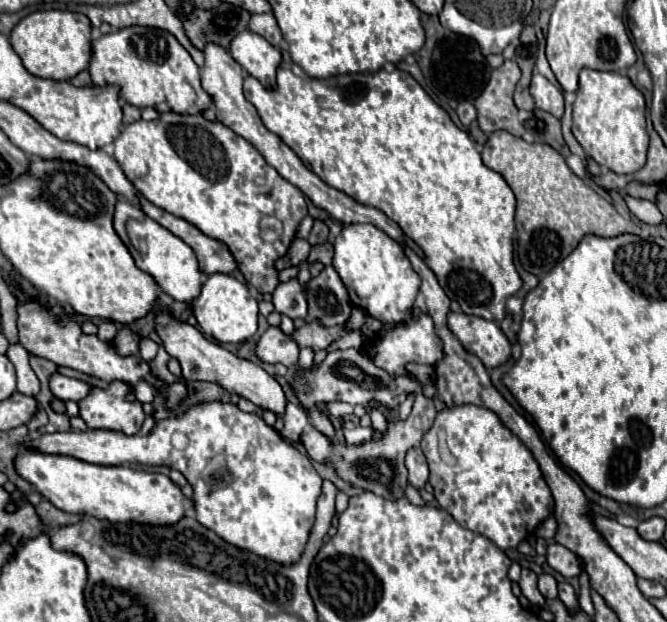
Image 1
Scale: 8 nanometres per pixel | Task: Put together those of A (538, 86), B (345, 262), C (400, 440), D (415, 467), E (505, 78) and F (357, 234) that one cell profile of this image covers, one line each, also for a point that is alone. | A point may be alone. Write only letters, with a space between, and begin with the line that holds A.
A
B F
C
D
E

